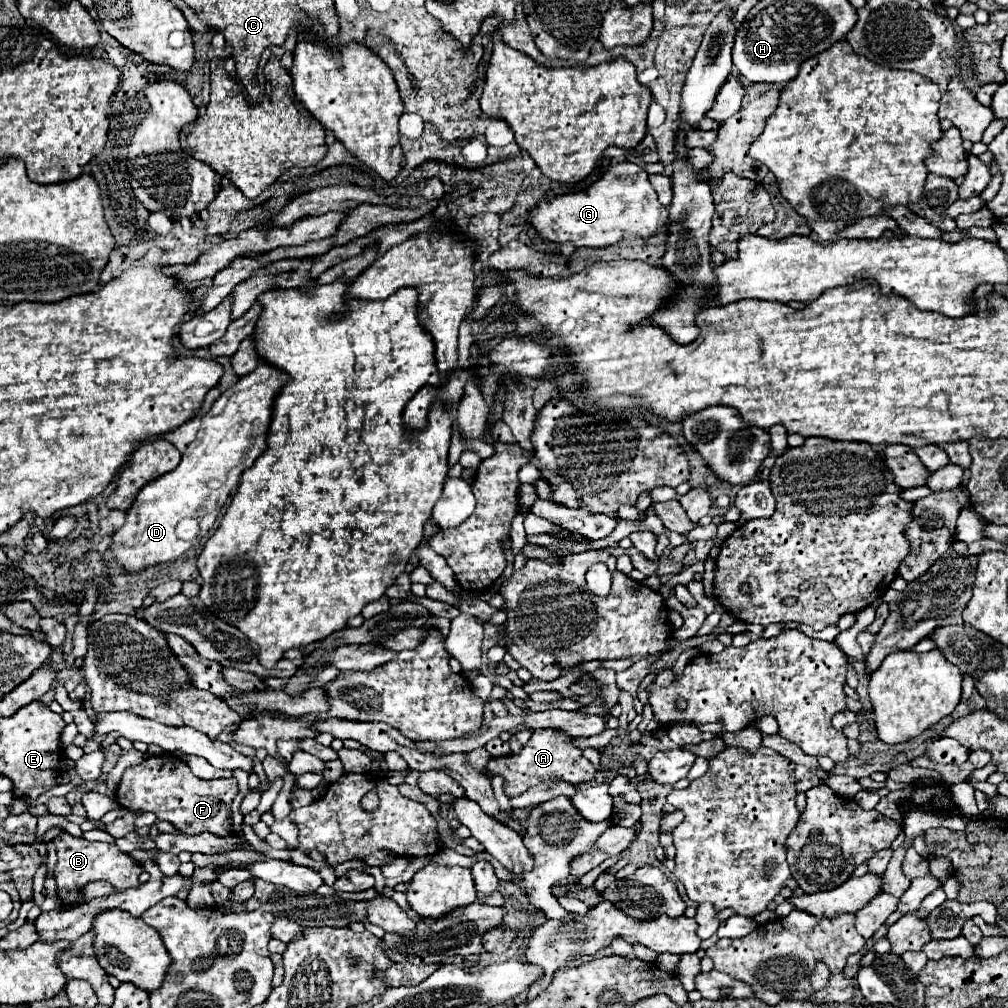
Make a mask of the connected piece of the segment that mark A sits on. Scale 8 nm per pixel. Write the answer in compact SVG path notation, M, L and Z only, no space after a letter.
M535 729L533 737L523 745L519 753L509 753L505 757L491 757L489 765L485 767L487 777L501 775L503 777L503 789L507 797L517 797L525 793L529 787L535 787L539 783L549 783L553 787L559 781L567 781L571 785L589 783L595 779L595 767L591 761L587 761L579 747L573 745L573 737L569 733L559 729Z

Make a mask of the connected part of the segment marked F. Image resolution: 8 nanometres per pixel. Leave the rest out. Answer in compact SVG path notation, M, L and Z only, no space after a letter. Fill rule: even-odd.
M163 753L149 755L143 763L125 769L115 799L133 813L153 811L161 821L173 823L181 833L197 835L209 831L227 837L231 835L231 803L237 793L235 777L203 781L191 773L185 761L177 759L173 753Z

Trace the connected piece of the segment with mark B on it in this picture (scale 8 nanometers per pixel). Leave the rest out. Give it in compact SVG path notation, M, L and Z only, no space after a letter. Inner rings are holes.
M59 833L53 839L53 845L57 849L57 863L53 869L53 877L57 883L57 895L61 899L61 905L65 907L79 905L81 901L85 901L81 895L81 889L89 881L105 881L120 891L137 888L139 885L141 865L127 853L119 851L115 843L91 843L91 841L85 841L83 837Z

